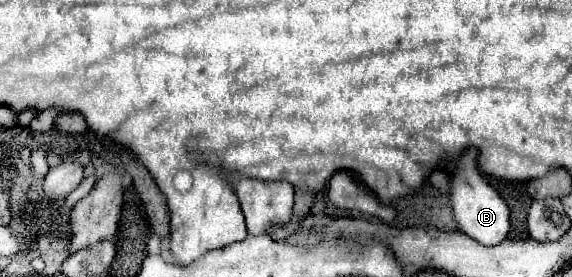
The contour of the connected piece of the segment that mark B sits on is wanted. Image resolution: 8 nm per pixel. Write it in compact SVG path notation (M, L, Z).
M468 150L458 162L456 162L456 170L452 176L452 208L454 208L454 218L460 226L460 230L464 234L468 234L470 238L488 244L488 246L496 246L500 244L508 232L510 232L510 210L506 206L506 202L500 198L500 194L488 184L488 180L478 172L476 168L476 152Z

